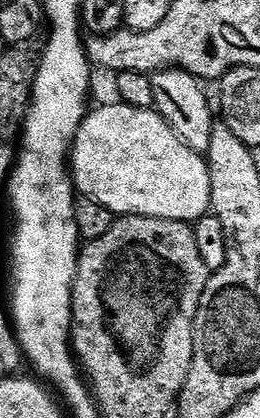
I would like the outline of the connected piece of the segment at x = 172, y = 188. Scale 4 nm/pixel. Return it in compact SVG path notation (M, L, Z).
M113 101L107 107L98 107L89 112L83 119L77 135L74 137L73 144L70 148L70 157L68 166L72 172L75 188L85 198L94 199L100 205L104 205L104 209L108 209L115 217L125 217L128 215L139 215L140 217L152 217L153 219L171 219L172 221L180 221L181 223L189 223L191 225L198 222L203 215L211 210L210 205L210 164L199 152L193 151L180 136L174 132L168 125L168 121L163 115L158 114L154 109L136 109L129 107L127 103L121 101Z

